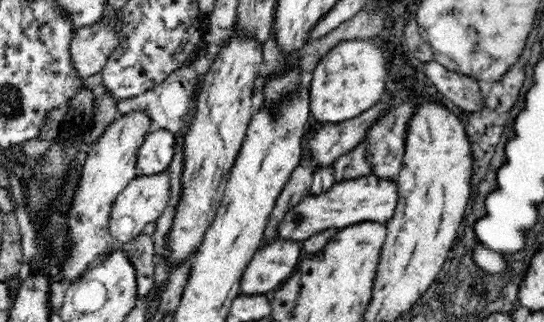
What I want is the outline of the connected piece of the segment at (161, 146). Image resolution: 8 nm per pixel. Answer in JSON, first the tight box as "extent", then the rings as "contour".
{"extent":[138,129,174,175],"contour":[[[159,129],[144,136],[138,152],[138,175],[160,174],[170,167],[174,156],[174,136],[172,131],[166,129]]]}

